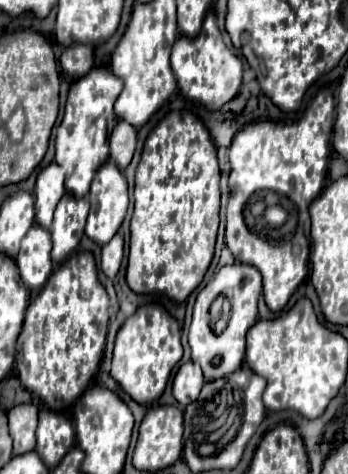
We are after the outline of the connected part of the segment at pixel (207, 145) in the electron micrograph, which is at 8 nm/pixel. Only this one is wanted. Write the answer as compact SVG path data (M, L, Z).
M188 111L168 113L156 129L148 135L136 169L134 189L134 215L130 223L130 255L126 267L126 283L134 293L164 293L176 303L184 303L188 295L202 283L204 273L214 257L214 243L218 231L220 209L220 169L216 147L202 121Z

